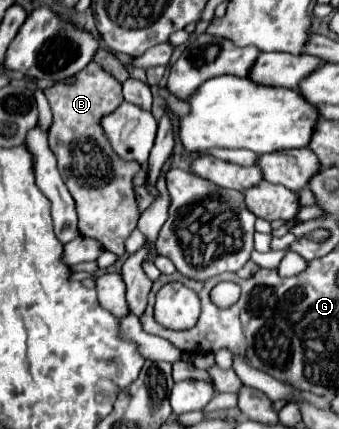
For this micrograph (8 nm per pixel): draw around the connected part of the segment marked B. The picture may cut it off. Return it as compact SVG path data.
M97 62L87 64L73 76L73 82L65 80L63 90L53 90L53 122L49 128L49 146L57 156L57 164L73 200L77 202L79 232L83 236L99 240L105 250L123 256L125 240L137 228L139 206L135 200L133 178L141 166L133 160L123 160L113 148L101 128L101 118L111 114L123 102L121 82L105 72Z

